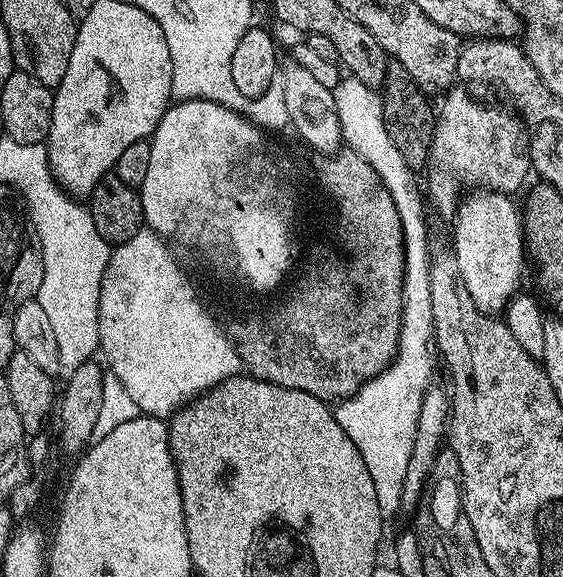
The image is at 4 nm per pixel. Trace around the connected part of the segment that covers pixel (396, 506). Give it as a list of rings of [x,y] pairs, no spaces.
[[[341,76],[340,82],[332,90],[334,107],[338,107],[338,123],[343,144],[349,149],[357,150],[370,167],[380,176],[392,190],[392,198],[402,223],[404,232],[404,282],[402,283],[402,323],[400,324],[400,342],[396,357],[378,376],[360,386],[358,392],[345,397],[335,406],[334,412],[338,419],[338,427],[350,435],[350,443],[358,447],[358,455],[362,455],[362,463],[366,463],[366,471],[370,471],[370,480],[374,482],[374,492],[378,498],[378,511],[385,519],[392,519],[396,512],[401,512],[402,483],[406,479],[406,467],[410,463],[410,455],[414,451],[414,435],[418,427],[418,411],[422,411],[424,392],[433,384],[432,357],[434,358],[434,311],[430,307],[430,252],[428,253],[428,229],[424,226],[424,209],[420,206],[422,193],[416,190],[412,182],[413,169],[402,159],[398,147],[394,147],[394,139],[390,139],[390,131],[386,131],[384,122],[384,103],[377,90],[366,87],[356,77]]]

